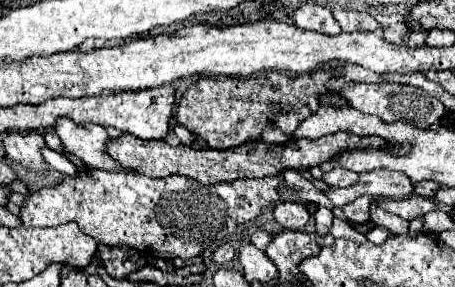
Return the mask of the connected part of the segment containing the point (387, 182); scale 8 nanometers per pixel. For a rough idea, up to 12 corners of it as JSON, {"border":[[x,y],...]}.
{"border":[[361,173],[355,185],[329,189],[335,207],[361,195],[403,199],[415,183],[403,173]]}

